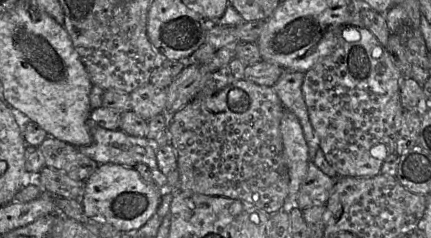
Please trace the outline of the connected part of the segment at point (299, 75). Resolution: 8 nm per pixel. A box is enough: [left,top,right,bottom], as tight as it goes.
[272,71,319,161]

